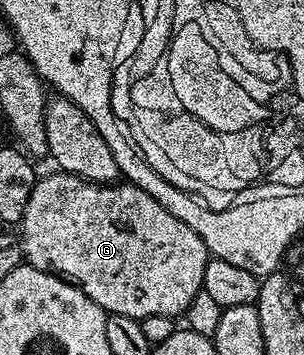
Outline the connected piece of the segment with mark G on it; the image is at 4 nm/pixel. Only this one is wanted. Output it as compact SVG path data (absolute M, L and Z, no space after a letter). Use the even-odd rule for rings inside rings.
M52 171L49 177L41 176L37 180L34 191L30 191L30 203L26 203L24 217L20 220L18 236L20 246L24 248L24 261L27 264L47 273L54 273L57 277L62 277L70 284L78 286L86 295L90 295L90 299L94 299L94 303L98 303L98 307L102 307L110 315L117 313L137 319L150 315L166 315L176 319L179 318L179 313L180 316L187 314L190 303L194 301L194 295L198 295L203 290L206 263L210 260L206 243L202 243L202 239L198 239L198 235L190 231L190 227L186 227L182 219L174 219L174 215L170 215L166 207L154 203L154 199L150 199L150 195L146 195L146 191L142 191L137 185L127 183L96 185L93 181L83 181L82 178L63 171Z

